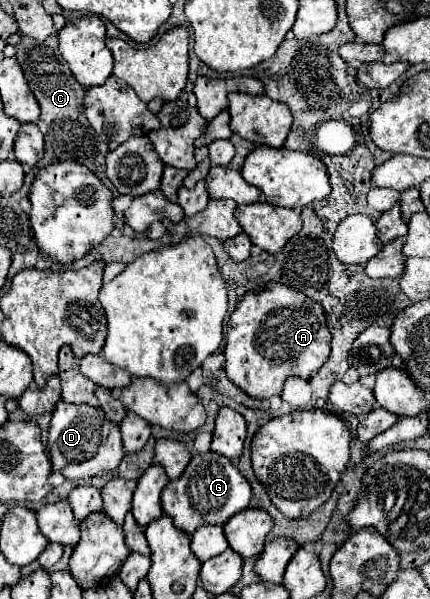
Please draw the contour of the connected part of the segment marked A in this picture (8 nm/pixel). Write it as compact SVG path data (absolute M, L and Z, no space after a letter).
M270 283L260 291L248 291L238 301L234 313L230 315L228 327L226 327L226 375L230 381L234 381L240 389L250 393L258 399L270 399L272 395L282 393L282 385L290 375L298 375L304 379L310 379L328 359L330 355L330 341L332 335L326 327L326 313L322 305L304 293L296 291L290 285L284 283Z

